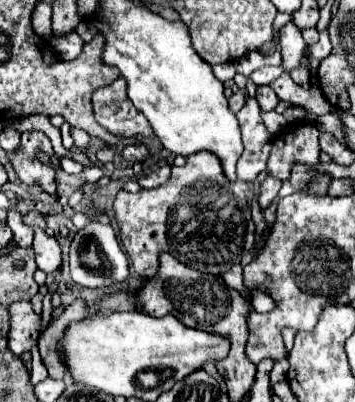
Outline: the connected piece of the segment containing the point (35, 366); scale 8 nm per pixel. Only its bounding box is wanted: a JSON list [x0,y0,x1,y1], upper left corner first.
[31,346,48,385]

